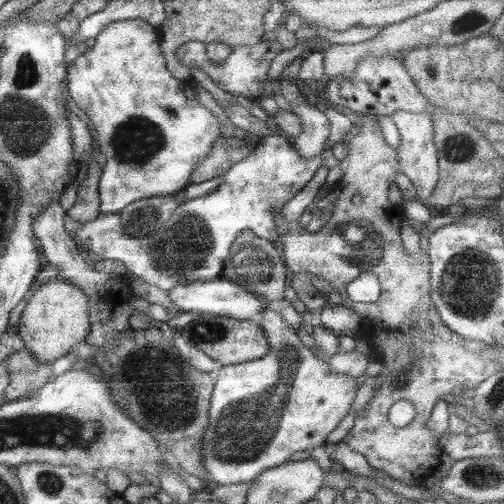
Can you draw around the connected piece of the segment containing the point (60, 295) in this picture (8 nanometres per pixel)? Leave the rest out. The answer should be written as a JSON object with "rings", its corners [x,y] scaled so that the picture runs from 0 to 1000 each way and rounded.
{"rings":[[[103,552],[58,583],[32,661],[69,716],[101,722],[141,688],[167,679],[177,651],[175,619],[173,587],[157,571]]]}

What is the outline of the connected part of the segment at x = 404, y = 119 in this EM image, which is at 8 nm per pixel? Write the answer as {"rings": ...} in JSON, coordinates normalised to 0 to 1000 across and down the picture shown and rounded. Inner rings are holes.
{"rings":[[[784,220],[774,234],[792,264],[792,294],[784,300],[790,343],[812,357],[827,399],[837,403],[857,385],[869,357],[869,310],[857,282],[859,242],[847,224]]]}

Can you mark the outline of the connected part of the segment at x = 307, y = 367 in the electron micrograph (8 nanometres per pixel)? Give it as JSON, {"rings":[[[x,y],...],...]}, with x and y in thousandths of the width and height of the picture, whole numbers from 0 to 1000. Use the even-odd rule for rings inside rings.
{"rings":[[[526,611],[510,631],[510,639],[514,649],[522,653],[522,665],[526,665],[526,673],[530,673],[530,681],[534,681],[530,702],[506,714],[442,726],[442,730],[435,732],[427,750],[423,750],[425,762],[421,766],[413,817],[415,841],[411,841],[411,849],[405,851],[403,863],[399,863],[399,881],[403,881],[399,917],[403,917],[403,933],[407,933],[407,952],[411,952],[407,960],[415,968],[494,958],[510,946],[514,938],[542,929],[546,923],[562,923],[567,913],[573,915],[573,905],[577,905],[581,897],[615,893],[629,883],[641,881],[647,865],[665,851],[679,829],[688,821],[692,806],[696,806],[704,786],[704,762],[708,762],[708,754],[681,740],[657,740],[653,728],[649,728],[649,718],[625,706],[625,702],[593,675],[587,657],[577,655],[577,651],[562,639],[562,631],[558,631],[550,617]]]}

